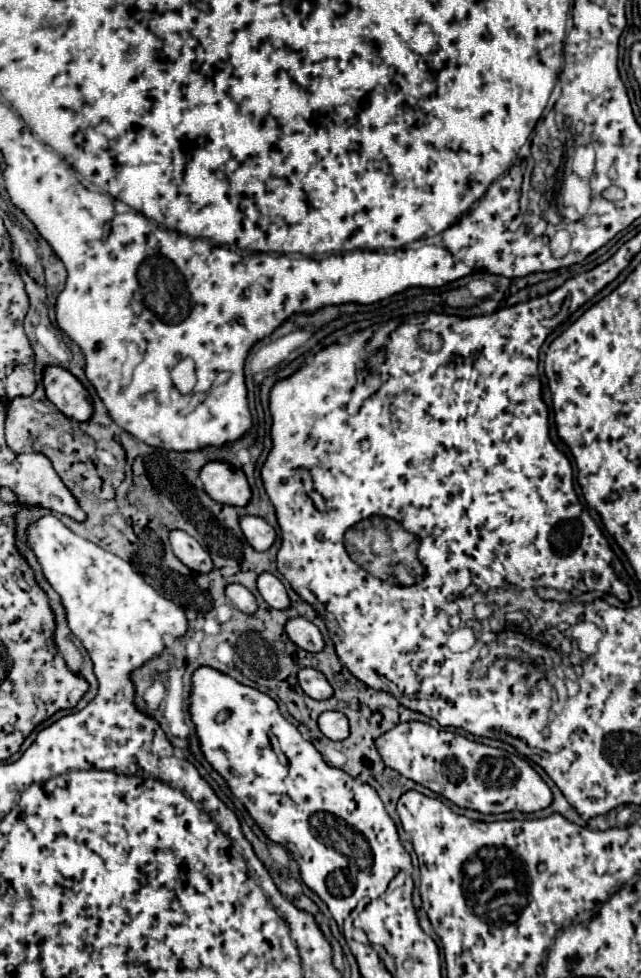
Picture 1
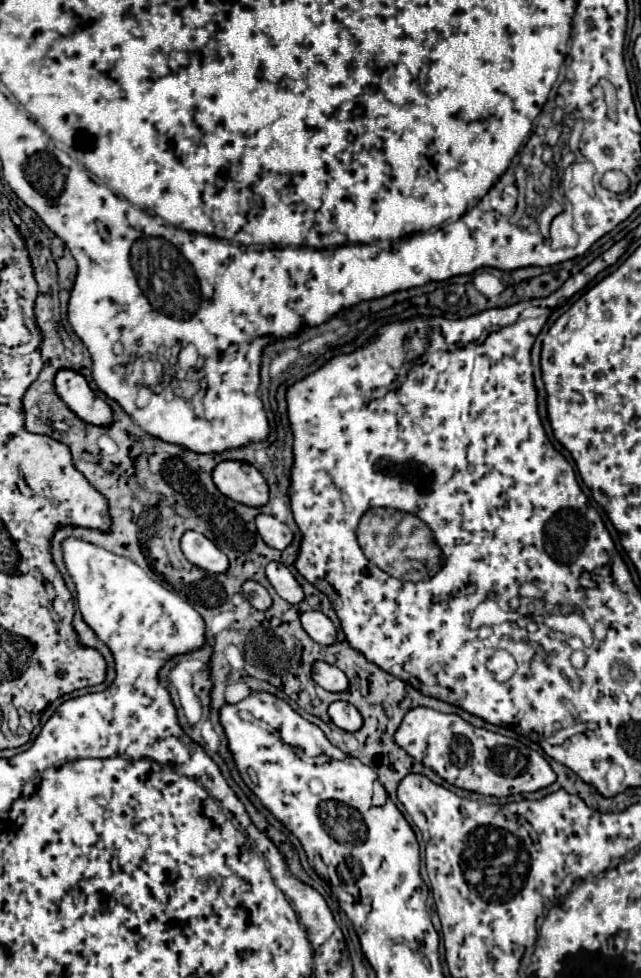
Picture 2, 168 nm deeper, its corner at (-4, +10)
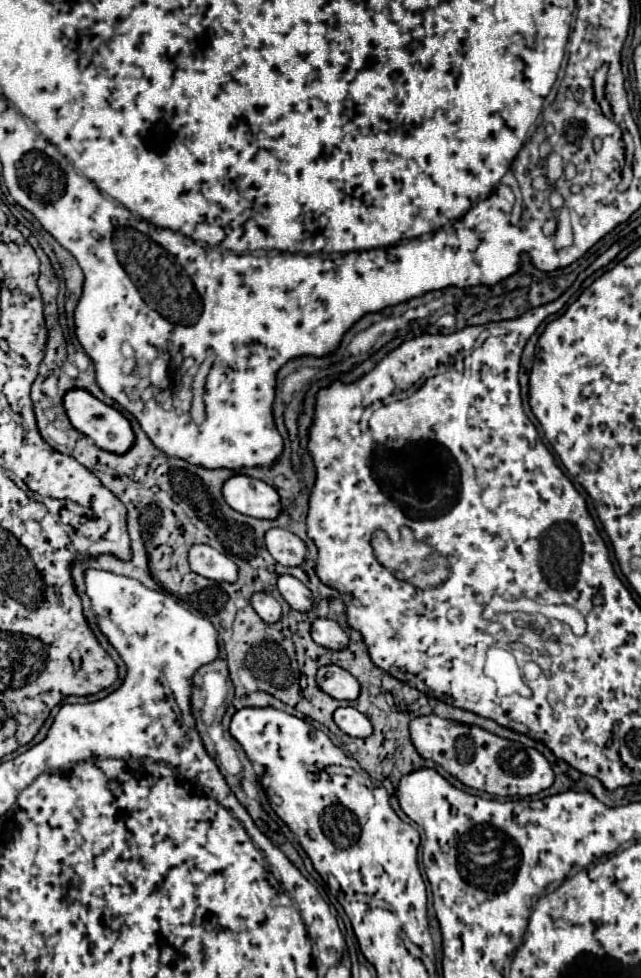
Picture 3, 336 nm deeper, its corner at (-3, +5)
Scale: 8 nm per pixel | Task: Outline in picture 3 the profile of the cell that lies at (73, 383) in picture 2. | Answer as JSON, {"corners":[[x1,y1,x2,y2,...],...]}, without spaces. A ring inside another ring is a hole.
{"corners":[[70,389,64,395,64,407,66,407,66,413,70,417,70,423,80,433,90,437,100,449,106,449,106,451,122,455,122,453,126,453,132,447,134,433,132,433,132,427,130,427,128,419,120,411,116,411,114,407,110,407,110,405,102,403,100,399,96,399,94,395,90,395,88,391,84,391,84,389]]}

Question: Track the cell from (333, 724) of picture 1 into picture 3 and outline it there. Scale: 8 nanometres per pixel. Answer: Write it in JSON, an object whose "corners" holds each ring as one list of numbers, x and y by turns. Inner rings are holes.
{"corners":[[340,707,334,711,336,725,350,737,368,737,372,733,372,725,366,715,356,711,354,707]]}

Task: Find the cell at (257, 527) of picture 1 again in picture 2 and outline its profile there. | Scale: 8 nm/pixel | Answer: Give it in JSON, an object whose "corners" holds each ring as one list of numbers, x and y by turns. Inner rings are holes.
{"corners":[[259,514,257,516,257,530,265,544,269,544,275,550,285,550,293,542,293,532,287,528,287,524,279,522,273,516]]}

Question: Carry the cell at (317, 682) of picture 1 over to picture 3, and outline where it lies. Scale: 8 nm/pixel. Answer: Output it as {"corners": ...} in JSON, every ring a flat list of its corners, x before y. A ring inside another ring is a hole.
{"corners":[[324,665,324,667,320,667,318,673,316,673,316,681,318,681,320,689,324,693,328,693,330,697,334,697,334,699,352,701,360,693,358,681,348,671,344,671,338,665]]}

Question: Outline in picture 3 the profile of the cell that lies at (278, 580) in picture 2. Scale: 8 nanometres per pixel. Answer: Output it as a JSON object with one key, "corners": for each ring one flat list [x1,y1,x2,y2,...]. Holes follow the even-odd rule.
{"corners":[[280,575,278,577,278,591,284,597,284,601,296,611,304,613,304,611,308,611,312,607,310,589,292,575]]}

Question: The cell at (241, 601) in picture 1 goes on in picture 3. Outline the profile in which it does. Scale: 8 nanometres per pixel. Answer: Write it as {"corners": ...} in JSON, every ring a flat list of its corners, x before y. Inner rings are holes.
{"corners":[[254,593,252,599,252,609,266,621,266,623,274,623,278,621,278,617,282,615,282,609,280,609,280,603,268,595,268,593]]}

